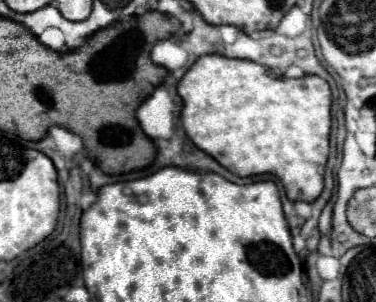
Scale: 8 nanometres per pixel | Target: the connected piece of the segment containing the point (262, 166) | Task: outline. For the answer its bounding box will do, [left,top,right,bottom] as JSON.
[178,55,330,203]

